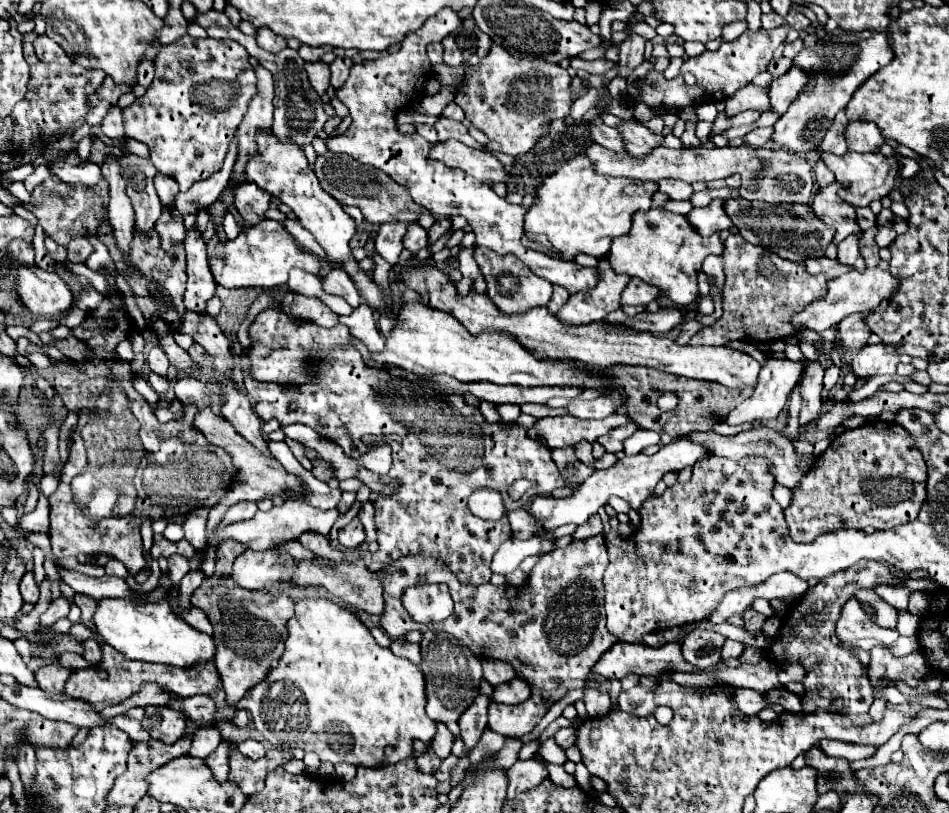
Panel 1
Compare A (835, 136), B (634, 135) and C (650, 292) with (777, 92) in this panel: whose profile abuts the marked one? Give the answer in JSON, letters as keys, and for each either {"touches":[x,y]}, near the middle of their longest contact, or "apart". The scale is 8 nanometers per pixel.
{"A":"apart","B":"apart","C":"apart"}

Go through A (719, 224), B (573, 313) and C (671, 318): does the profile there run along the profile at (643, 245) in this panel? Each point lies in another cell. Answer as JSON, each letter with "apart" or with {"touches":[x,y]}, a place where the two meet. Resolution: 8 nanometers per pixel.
{"A":{"touches":[695,229]},"B":{"touches":[613,269]},"C":{"touches":[679,306]}}

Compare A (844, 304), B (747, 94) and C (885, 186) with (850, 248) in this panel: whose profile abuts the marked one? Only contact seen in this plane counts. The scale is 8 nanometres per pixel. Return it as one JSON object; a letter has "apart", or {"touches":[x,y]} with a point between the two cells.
{"A":{"touches":[859,271]},"B":"apart","C":"apart"}

